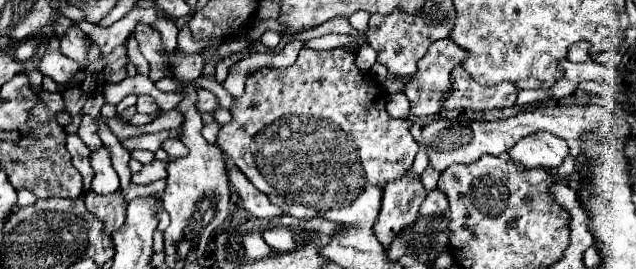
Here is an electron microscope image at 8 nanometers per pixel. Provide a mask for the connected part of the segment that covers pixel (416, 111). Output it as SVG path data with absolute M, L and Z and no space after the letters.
M441 39L441 41L435 41L433 45L429 45L427 55L423 59L419 59L419 63L417 63L417 73L411 77L411 81L403 89L403 93L407 95L407 99L411 103L411 111L415 117L437 115L443 109L445 97L451 93L451 71L457 65L463 65L465 57L467 57L465 49L457 47L457 43L451 39Z

